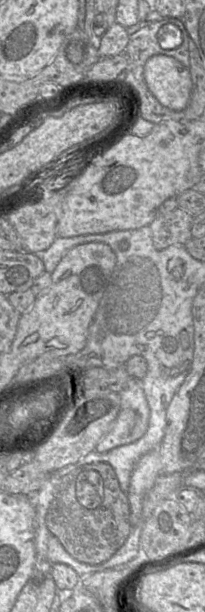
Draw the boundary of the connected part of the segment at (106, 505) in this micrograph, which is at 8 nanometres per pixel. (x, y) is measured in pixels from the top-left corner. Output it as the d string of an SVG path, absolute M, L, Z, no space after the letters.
M105 462L87 464L64 476L48 509L46 525L79 562L99 565L111 559L132 532L128 496L121 489L113 467Z

